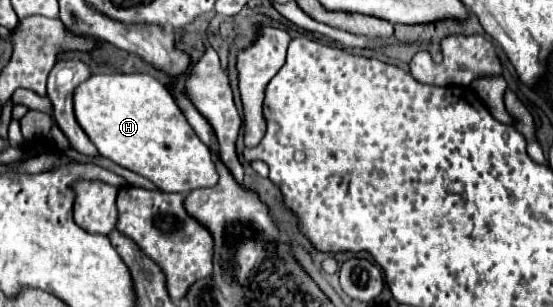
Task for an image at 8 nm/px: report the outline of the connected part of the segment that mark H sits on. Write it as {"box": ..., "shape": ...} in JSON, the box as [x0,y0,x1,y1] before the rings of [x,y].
{"box":[72,74,218,194],"shape":[[[94,74],[90,76],[90,80],[76,86],[72,98],[74,116],[80,128],[88,134],[90,142],[98,148],[98,152],[118,166],[148,178],[162,192],[188,194],[194,188],[210,188],[218,182],[216,168],[210,160],[210,150],[200,142],[166,86],[150,74]]]}

